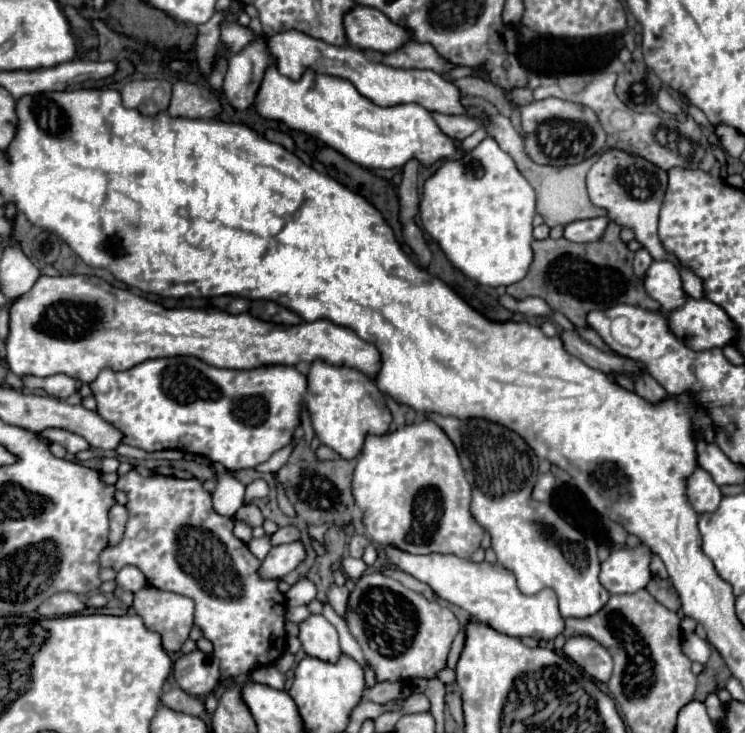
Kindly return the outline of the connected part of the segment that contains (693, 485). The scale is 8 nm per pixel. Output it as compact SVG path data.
M696 468L686 480L686 498L698 514L704 514L718 508L722 494L720 488L714 484L712 476L702 468Z

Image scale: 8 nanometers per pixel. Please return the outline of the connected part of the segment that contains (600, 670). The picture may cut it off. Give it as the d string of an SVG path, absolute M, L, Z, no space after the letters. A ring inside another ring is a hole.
M588 636L568 638L564 644L564 654L572 658L592 678L600 682L610 680L610 672L612 672L610 654L596 640L590 640Z

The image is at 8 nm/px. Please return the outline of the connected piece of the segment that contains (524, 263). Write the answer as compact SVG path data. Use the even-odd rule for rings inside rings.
M488 136L484 142L480 142L478 148L474 148L464 160L450 160L444 162L432 178L424 184L424 194L420 200L420 218L424 230L440 244L446 258L452 262L456 270L460 270L468 280L478 282L480 286L498 288L498 286L510 286L520 282L532 260L532 220L534 220L534 190L530 188L528 180L516 170L514 160L502 152L492 136ZM470 158L476 158L482 168L484 176L476 178L470 170Z

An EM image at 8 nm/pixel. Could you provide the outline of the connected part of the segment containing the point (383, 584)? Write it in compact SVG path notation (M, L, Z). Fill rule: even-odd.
M380 572L364 574L356 580L344 620L360 644L366 664L374 668L376 682L410 684L416 678L436 678L436 674L446 668L452 640L462 630L462 624L450 608L426 600Z

